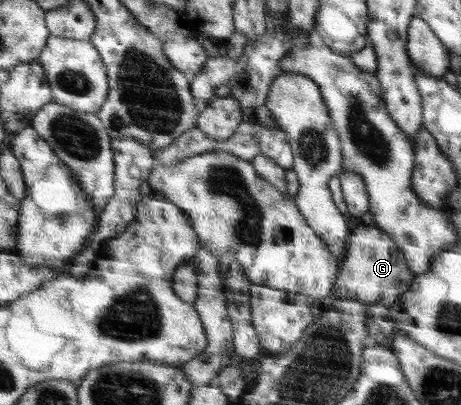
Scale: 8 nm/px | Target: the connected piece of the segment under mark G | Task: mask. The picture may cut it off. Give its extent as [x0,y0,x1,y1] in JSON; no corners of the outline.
[331,222,415,307]

